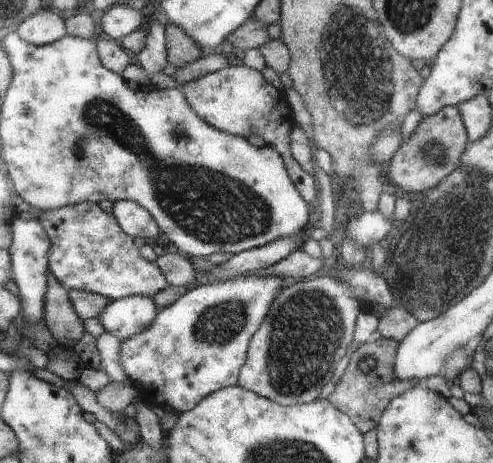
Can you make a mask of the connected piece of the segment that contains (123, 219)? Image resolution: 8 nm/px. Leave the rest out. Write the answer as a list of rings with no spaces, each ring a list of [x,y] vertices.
[[[131,200],[114,203],[114,214],[124,230],[133,237],[158,240],[163,229],[151,210]]]

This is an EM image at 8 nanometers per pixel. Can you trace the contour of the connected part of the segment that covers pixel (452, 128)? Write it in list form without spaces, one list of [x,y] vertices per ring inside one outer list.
[[[444,107],[442,111],[426,116],[418,123],[411,137],[404,140],[396,154],[393,154],[387,164],[385,178],[406,193],[428,192],[464,164],[464,152],[468,150],[469,138],[459,108]]]

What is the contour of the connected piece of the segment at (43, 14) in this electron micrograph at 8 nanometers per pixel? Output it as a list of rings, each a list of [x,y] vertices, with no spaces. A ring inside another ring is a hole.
[[[48,7],[28,18],[17,29],[24,40],[36,46],[58,42],[69,33],[67,20]]]

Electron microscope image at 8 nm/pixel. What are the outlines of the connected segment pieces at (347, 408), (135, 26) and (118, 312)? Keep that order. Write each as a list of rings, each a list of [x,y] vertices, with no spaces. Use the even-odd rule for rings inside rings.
[[[384,337],[374,342],[363,343],[352,354],[344,374],[327,398],[334,408],[338,408],[352,420],[356,420],[356,428],[364,434],[378,426],[384,409],[394,397],[419,384],[418,380],[394,378],[394,362],[396,362],[398,346],[400,342]]]
[[[123,1],[100,17],[101,30],[112,39],[121,42],[123,38],[143,27],[145,16],[143,11],[138,11]]]
[[[134,295],[111,301],[100,321],[106,331],[126,341],[150,329],[160,311],[155,298]]]

